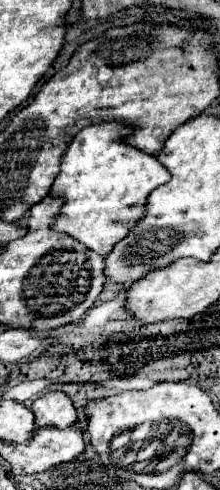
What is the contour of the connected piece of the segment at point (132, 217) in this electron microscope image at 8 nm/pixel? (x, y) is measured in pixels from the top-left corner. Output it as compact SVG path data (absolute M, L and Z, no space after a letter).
M98 123L82 129L62 155L60 173L50 191L50 195L64 199L58 221L52 221L50 229L68 233L100 255L110 253L128 235L130 227L144 217L144 203L150 191L170 181L170 173L154 155L120 141L124 133L128 133L128 127L120 123Z

